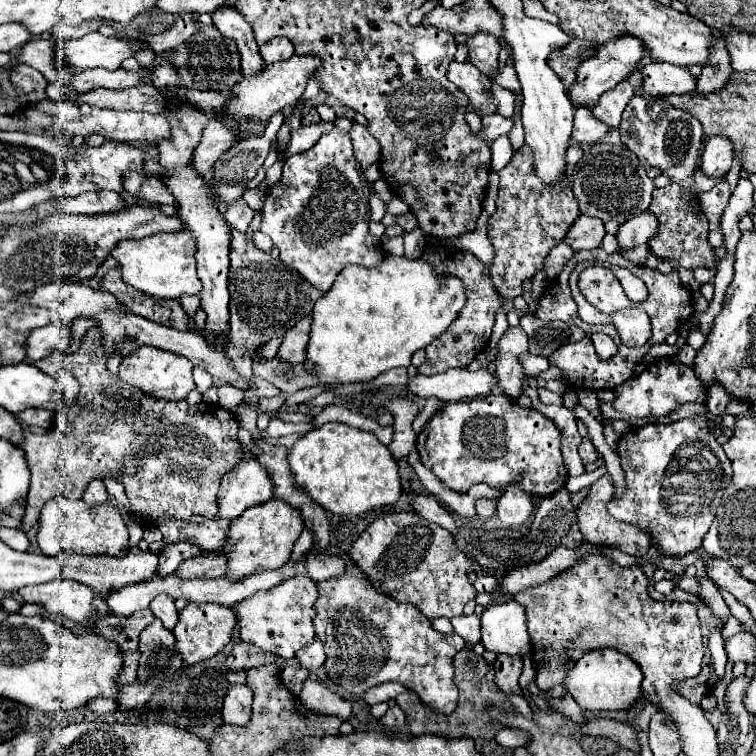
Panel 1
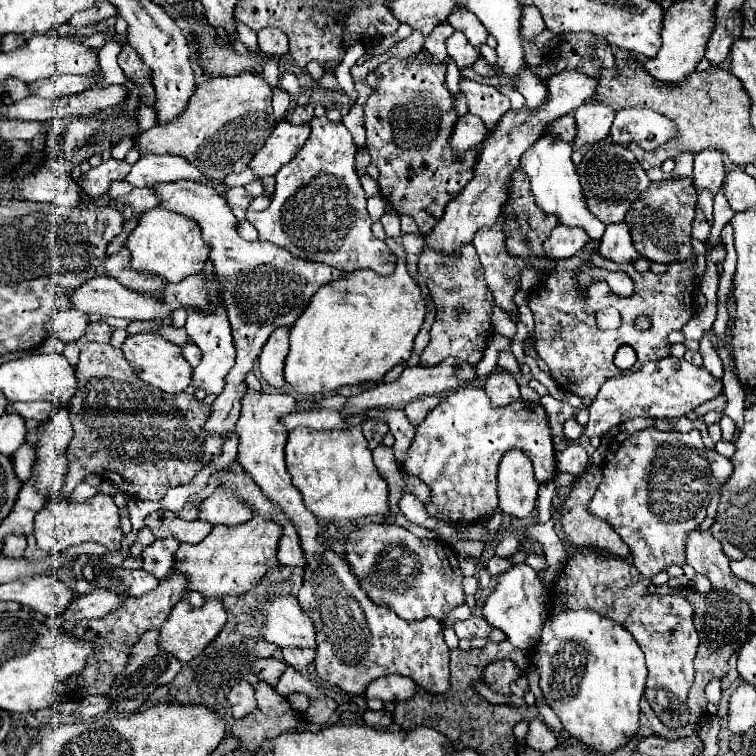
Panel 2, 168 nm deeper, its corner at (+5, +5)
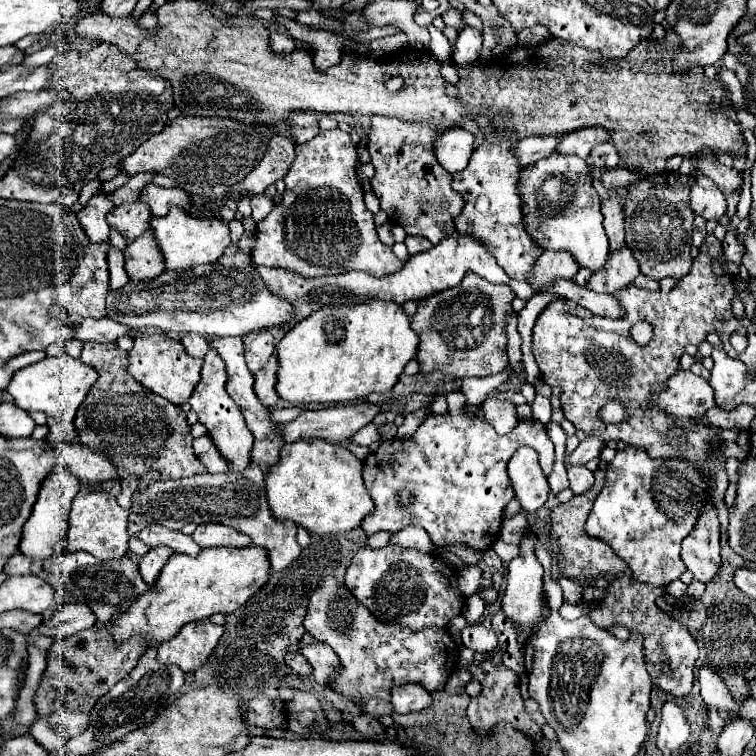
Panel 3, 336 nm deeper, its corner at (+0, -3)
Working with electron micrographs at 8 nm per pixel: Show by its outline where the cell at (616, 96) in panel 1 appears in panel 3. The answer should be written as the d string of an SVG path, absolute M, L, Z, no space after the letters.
M589 126L589 128L575 130L571 134L565 134L557 152L577 154L579 158L587 158L595 146L605 142L609 142L609 132L601 126Z

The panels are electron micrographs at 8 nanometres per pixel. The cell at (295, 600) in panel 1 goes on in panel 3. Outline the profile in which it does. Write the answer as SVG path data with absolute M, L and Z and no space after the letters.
M299 640L299 654L303 654L313 666L313 678L319 684L327 684L329 674L333 674L333 670L337 670L339 666L337 654L319 640L315 640L313 644L303 644L303 640Z

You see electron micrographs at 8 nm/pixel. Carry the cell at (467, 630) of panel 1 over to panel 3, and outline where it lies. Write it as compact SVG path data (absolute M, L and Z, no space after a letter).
M483 624L467 626L465 630L461 630L461 640L467 648L471 648L475 652L493 652L497 646L495 632Z

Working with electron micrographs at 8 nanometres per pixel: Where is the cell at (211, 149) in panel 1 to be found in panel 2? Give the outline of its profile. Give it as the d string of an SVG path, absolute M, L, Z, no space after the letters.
M144 154L132 166L130 174L124 178L132 186L152 186L160 182L176 182L176 180L198 180L202 172L186 162L182 156L172 154Z

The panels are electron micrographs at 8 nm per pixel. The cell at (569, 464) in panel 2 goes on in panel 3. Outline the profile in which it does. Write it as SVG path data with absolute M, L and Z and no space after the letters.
M569 466L567 474L569 474L571 490L575 494L583 494L585 490L589 490L593 486L593 472L587 470L585 466Z

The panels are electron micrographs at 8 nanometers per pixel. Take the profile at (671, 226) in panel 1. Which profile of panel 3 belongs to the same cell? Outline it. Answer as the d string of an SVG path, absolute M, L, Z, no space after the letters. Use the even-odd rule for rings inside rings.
M663 172L649 178L641 178L631 186L625 198L625 242L633 250L641 272L649 278L661 280L671 276L681 280L691 270L691 230L693 210L689 206L689 190L693 176L679 176L677 172ZM679 178L689 178L687 182Z

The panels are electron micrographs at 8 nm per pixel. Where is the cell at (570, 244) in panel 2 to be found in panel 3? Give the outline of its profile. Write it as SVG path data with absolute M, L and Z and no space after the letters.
M545 250L537 258L529 284L535 290L539 290L555 278L573 278L577 274L577 270L579 270L579 266L573 260L573 254L569 254L567 250Z

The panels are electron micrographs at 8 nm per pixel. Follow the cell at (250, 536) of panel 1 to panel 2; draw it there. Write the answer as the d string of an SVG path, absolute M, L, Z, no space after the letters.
M252 518L240 526L214 526L200 544L182 544L176 552L176 566L172 568L188 580L188 592L198 592L206 600L220 600L226 594L240 596L278 564L276 550L280 534L282 528L276 522L266 522L262 518Z

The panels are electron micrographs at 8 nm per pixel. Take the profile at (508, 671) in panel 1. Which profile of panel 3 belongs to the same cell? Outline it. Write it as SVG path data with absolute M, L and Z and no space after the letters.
M483 660L481 664L471 664L469 672L473 674L475 680L481 682L481 694L477 698L471 700L469 708L467 708L467 718L471 722L471 726L475 730L479 730L479 734L487 734L493 724L505 720L509 724L513 724L517 730L521 730L523 734L527 734L529 738L533 736L541 736L541 728L535 724L535 720L527 714L525 706L523 706L523 698L519 694L519 678L513 670L505 668L505 666L495 666L491 664L491 660Z

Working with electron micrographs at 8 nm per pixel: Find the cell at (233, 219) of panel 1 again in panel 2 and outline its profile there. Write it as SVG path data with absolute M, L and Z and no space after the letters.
M232 188L226 194L226 202L228 202L230 208L238 206L238 208L244 208L246 210L250 206L250 202L252 202L252 196L244 188Z

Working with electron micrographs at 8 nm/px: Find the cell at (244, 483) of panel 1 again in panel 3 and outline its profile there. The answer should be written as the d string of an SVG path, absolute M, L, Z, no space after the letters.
M199 524L193 532L193 540L201 544L201 548L207 546L233 546L243 548L251 544L251 538L231 526L225 524Z

